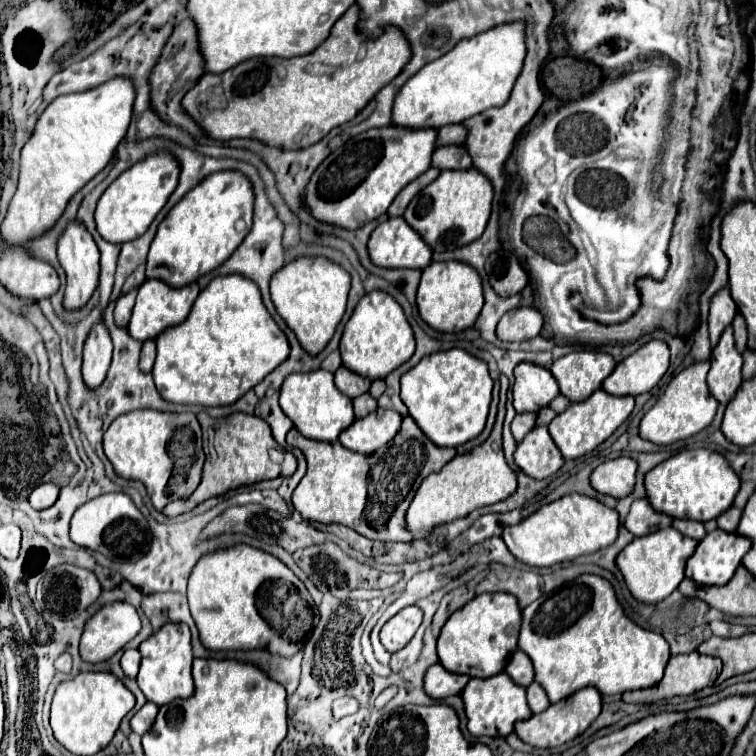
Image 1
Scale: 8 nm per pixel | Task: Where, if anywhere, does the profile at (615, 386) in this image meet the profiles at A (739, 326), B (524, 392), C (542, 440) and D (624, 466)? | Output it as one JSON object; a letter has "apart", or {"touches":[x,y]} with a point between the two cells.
{"A":"apart","B":"apart","C":"apart","D":"apart"}

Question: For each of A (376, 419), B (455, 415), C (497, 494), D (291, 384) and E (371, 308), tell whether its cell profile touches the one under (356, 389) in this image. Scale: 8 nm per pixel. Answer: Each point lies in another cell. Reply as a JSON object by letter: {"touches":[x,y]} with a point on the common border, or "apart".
{"A":"apart","B":"apart","C":"apart","D":{"touches":[339,389]},"E":{"touches":[355,372]}}

